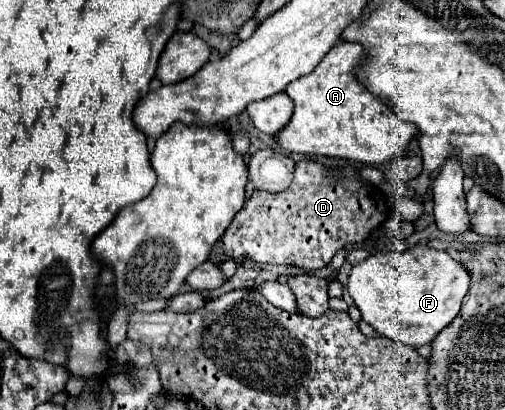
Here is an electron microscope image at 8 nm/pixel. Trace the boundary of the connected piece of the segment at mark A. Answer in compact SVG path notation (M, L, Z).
M339 41L309 75L299 77L285 89L295 109L289 125L275 137L279 147L289 153L339 157L369 165L389 163L407 149L417 129L401 121L381 99L357 83L355 67L361 57L363 47L359 43Z

